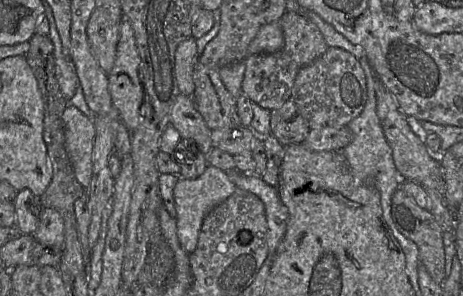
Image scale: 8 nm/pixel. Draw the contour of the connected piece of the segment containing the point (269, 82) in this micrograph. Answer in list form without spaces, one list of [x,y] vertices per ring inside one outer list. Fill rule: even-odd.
[[[286,11],[279,22],[284,36],[283,48],[272,54],[248,55],[244,60],[242,94],[253,103],[270,111],[291,101],[292,90],[299,70],[311,64],[328,49],[318,27],[303,15]]]

